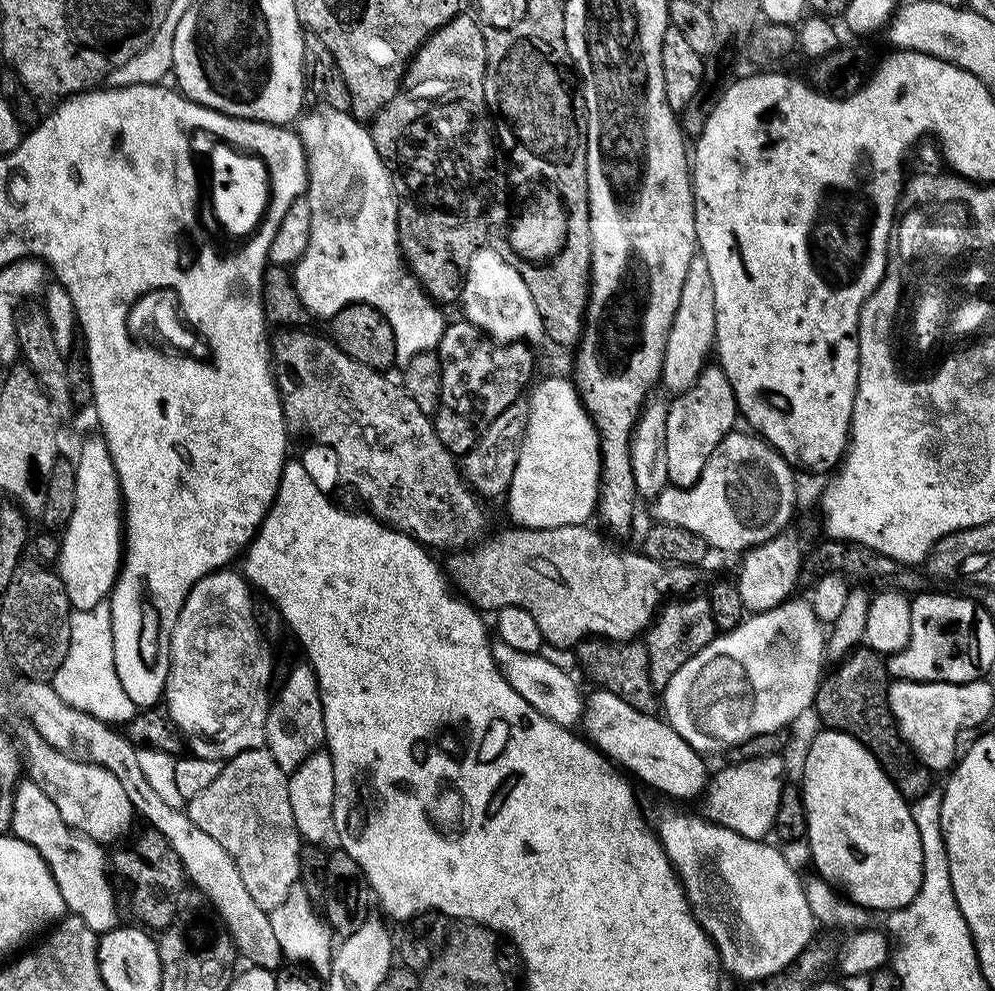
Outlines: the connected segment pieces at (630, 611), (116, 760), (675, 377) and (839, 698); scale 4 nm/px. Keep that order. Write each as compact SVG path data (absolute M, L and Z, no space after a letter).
M588 524L508 528L506 532L500 532L489 540L481 539L475 546L453 551L446 563L447 575L457 589L461 588L459 591L463 598L478 610L488 614L506 606L518 606L526 610L534 617L534 622L538 622L538 630L542 630L542 638L548 646L553 644L556 648L571 649L587 636L621 642L637 639L647 633L658 609L669 597L691 593L695 589L692 587L700 580L695 567L686 564L669 566L665 561L652 560L640 550L623 552L610 541L603 540Z
M23 679L21 683L22 686L16 694L16 704L19 712L28 718L27 723L50 747L64 756L78 761L89 759L92 763L109 770L121 783L133 811L139 817L140 815L144 817L146 820L144 822L158 830L174 847L174 852L179 855L183 864L185 877L206 896L211 903L209 904L211 909L223 920L235 943L237 953L241 957L247 955L255 967L275 971L284 958L278 946L278 938L275 937L274 928L270 925L268 913L258 906L258 902L248 893L234 858L211 838L210 834L206 834L197 826L183 809L168 806L157 795L138 763L139 749L127 735L109 724L102 723L100 719L62 702L50 682Z
M697 254L690 262L690 270L686 270L686 282L682 282L682 298L678 298L678 310L670 326L664 366L660 371L663 387L668 387L672 394L690 390L690 386L696 384L696 379L709 363L715 342L716 315L714 314L714 286L710 282L710 266L706 266L704 257Z
M857 646L833 668L836 669L832 673L829 671L821 679L820 687L816 692L814 713L816 712L817 718L824 723L821 725L833 732L850 734L855 740L862 742L862 746L866 746L866 750L870 750L870 754L874 754L874 758L882 766L882 770L890 778L890 782L894 782L894 786L904 795L905 800L915 802L918 798L925 796L933 787L932 779L934 776L927 766L920 761L919 756L913 752L911 746L905 742L900 734L899 726L896 725L896 719L890 710L890 702L888 701L890 677L885 657L873 648Z

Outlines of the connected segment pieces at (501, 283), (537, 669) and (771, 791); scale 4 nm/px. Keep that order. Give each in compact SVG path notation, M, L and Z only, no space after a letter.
M492 246L479 248L470 260L467 279L470 281L467 295L480 300L480 312L467 313L466 318L489 338L497 342L533 342L544 336L538 306L534 306L534 298L530 298L530 290L526 290L519 267L515 263L507 264L502 253L495 252Z
M497 639L492 646L492 656L502 670L502 674L538 714L558 722L563 728L575 729L581 723L582 713L586 703L585 697L580 696L580 688L576 680L564 668L559 668L552 660L547 660L540 652L523 652L514 650L514 646L506 646L506 642Z
M777 754L754 758L753 760L741 760L729 763L729 768L724 768L721 772L713 771L708 781L708 787L702 796L702 801L704 800L703 815L711 823L721 824L724 828L729 828L738 834L742 834L748 840L764 840L767 837L767 832L769 835L776 826L778 802L786 783L784 758L783 755Z

